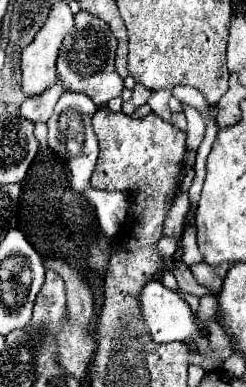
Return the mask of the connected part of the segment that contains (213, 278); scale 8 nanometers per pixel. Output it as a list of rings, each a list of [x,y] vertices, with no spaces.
[[[204,262],[190,266],[190,270],[192,270],[194,278],[198,280],[198,284],[206,286],[206,288],[210,290],[210,294],[214,294],[214,296],[222,290],[222,282],[224,282],[224,278],[226,278],[226,274],[228,274],[228,268],[230,268],[230,264],[208,266],[208,264],[204,264]]]

